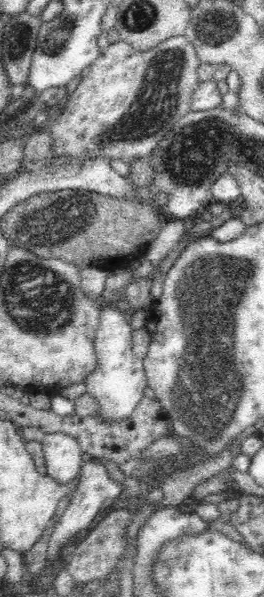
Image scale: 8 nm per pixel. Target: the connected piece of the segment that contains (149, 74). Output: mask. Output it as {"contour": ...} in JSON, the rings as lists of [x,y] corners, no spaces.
{"contour":[[[174,36],[172,39],[167,39],[163,43],[158,44],[157,47],[150,48],[147,51],[135,51],[130,44],[123,41],[110,44],[103,54],[89,67],[87,77],[83,78],[68,98],[63,99],[61,105],[65,106],[65,109],[51,123],[51,135],[53,135],[53,141],[55,141],[55,145],[51,148],[53,149],[53,155],[61,158],[61,161],[72,161],[73,158],[105,158],[109,162],[113,159],[122,159],[124,162],[129,163],[132,159],[148,158],[157,149],[161,139],[164,139],[165,135],[174,127],[176,120],[190,111],[192,93],[201,83],[198,77],[198,68],[201,65],[195,48],[184,36]]]}

